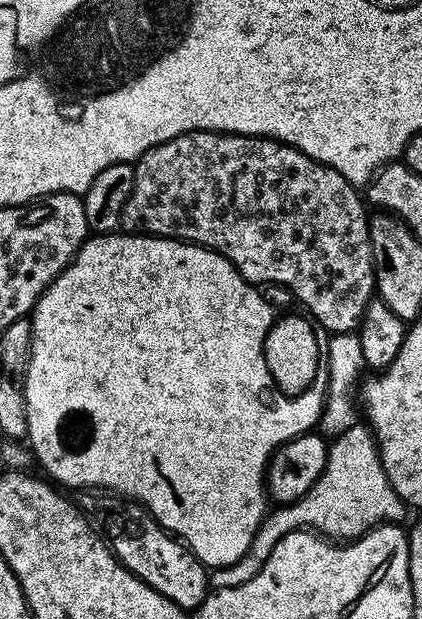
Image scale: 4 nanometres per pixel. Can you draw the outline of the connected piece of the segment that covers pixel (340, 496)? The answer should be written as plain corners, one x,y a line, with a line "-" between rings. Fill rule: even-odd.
357,424
334,438
328,447
326,468
321,478
297,502
289,502
273,509
258,528
250,548
234,564
218,566
211,571
212,590
234,588
246,584
266,564
268,553
292,530
307,528
329,540
355,540
375,526
400,524
405,520
404,501
394,492
380,463
380,449
367,425
-
276,510
276,511
275,511

